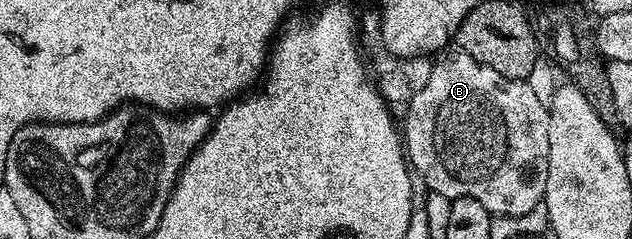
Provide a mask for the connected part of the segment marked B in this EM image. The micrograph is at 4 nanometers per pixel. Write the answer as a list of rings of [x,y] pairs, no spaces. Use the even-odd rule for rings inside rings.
[[[457,49],[451,51],[451,55],[443,54],[441,56],[443,59],[434,63],[432,77],[428,77],[428,85],[424,85],[424,89],[420,89],[420,93],[416,93],[416,97],[412,97],[412,101],[405,108],[404,146],[411,168],[416,172],[417,178],[430,191],[434,190],[436,194],[443,195],[443,200],[472,197],[476,201],[480,201],[480,205],[484,205],[484,209],[488,209],[491,216],[494,217],[513,217],[536,209],[536,205],[545,200],[546,186],[548,185],[548,121],[550,120],[550,112],[547,104],[529,87],[531,85],[529,82],[521,79],[509,79],[496,73],[496,69],[488,69],[488,65],[477,63],[468,53]]]

